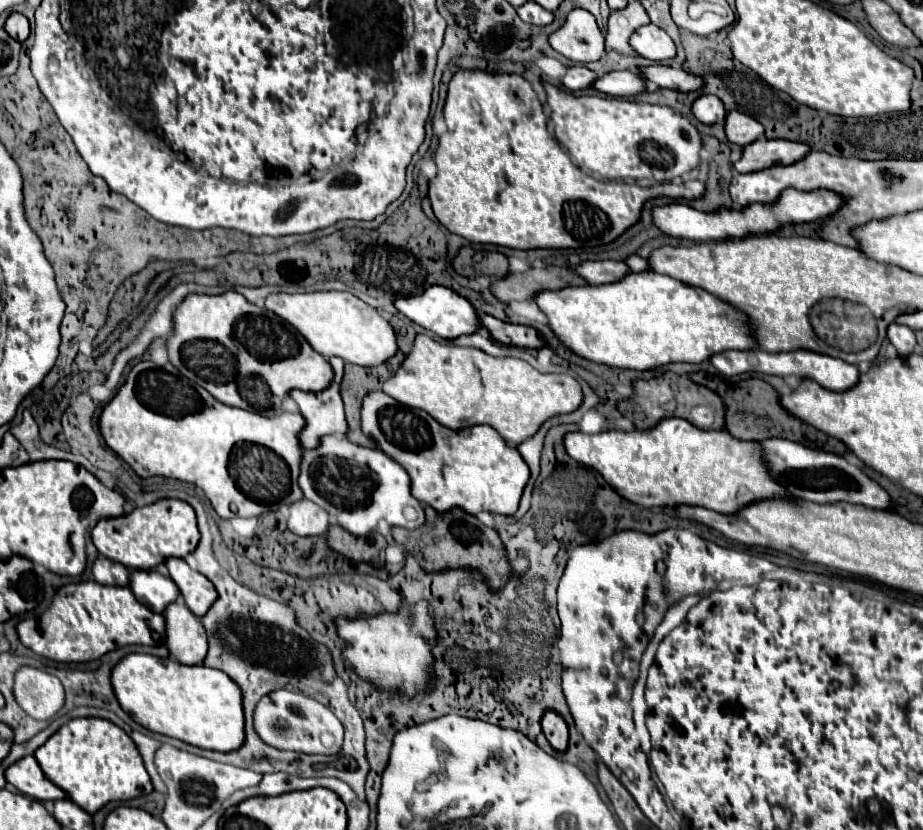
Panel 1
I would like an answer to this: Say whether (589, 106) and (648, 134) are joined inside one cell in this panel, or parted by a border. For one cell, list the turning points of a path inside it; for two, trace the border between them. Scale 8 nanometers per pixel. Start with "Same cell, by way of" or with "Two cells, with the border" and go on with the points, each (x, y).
Same cell, by way of (596, 109), (614, 127), (645, 126)

